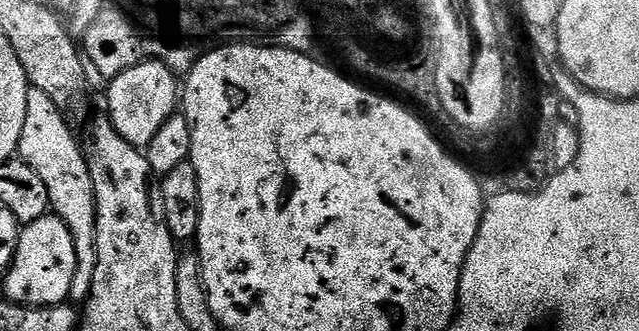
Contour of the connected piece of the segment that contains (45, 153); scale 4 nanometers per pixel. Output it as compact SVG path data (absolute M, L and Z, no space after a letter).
M30 87L27 93L27 121L23 121L23 137L19 137L17 155L27 165L31 165L35 173L39 173L39 177L43 177L52 214L58 215L67 225L67 229L71 229L77 264L75 278L71 280L69 299L74 304L81 305L88 300L91 281L95 277L97 206L93 192L93 174L89 171L90 160L83 147L81 152L68 121L61 115L64 115L62 108L57 107L55 101L47 97L47 93Z

